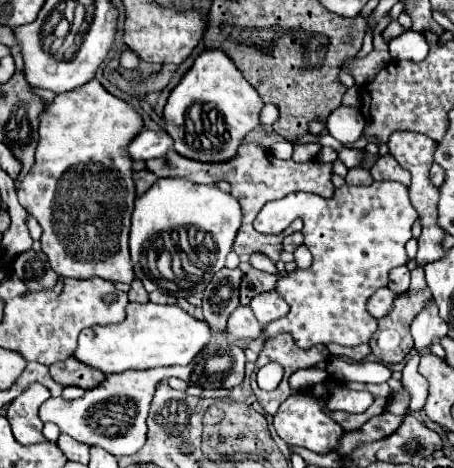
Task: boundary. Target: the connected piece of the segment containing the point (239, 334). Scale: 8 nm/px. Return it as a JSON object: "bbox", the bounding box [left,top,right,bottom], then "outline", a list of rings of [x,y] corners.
{"bbox":[227,305,261,339],"outline":[[[239,305],[227,319],[227,333],[237,339],[257,339],[261,335],[261,325],[255,319],[249,305]]]}

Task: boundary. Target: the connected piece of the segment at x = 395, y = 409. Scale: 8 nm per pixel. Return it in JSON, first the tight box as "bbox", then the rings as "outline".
{"bbox":[387,385,411,415],"outline":[[[401,385],[401,389],[391,395],[387,411],[395,413],[395,415],[405,415],[409,411],[409,403],[411,403],[411,393],[405,385]]]}

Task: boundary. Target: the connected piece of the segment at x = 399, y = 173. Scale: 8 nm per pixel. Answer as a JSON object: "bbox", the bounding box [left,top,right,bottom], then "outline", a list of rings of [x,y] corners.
{"bbox":[371,153,411,185],"outline":[[[391,153],[377,157],[377,161],[371,167],[371,175],[375,181],[399,181],[403,185],[411,183],[411,173],[403,169]]]}

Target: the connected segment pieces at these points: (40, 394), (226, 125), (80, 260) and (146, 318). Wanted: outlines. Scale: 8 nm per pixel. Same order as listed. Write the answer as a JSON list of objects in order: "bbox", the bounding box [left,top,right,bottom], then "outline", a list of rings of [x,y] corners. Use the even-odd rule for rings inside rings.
[{"bbox":[7,383,57,445],"outline":[[[33,383],[25,393],[21,393],[7,409],[7,419],[11,423],[13,435],[21,445],[35,445],[35,443],[53,443],[57,441],[47,441],[43,437],[43,423],[39,419],[39,407],[43,401],[47,401],[51,395],[49,391]]]},{"bbox":[163,49,263,161],"outline":[[[205,49],[195,57],[193,67],[181,77],[167,99],[163,111],[167,121],[165,131],[175,139],[175,151],[189,159],[225,161],[235,155],[243,137],[261,125],[259,113],[263,105],[257,89],[243,77],[227,53],[221,49]],[[213,109],[221,121],[213,121]]]},{"bbox":[17,79,143,283],"outline":[[[97,79],[83,87],[55,95],[55,99],[41,111],[39,117],[39,145],[31,171],[21,181],[17,195],[19,203],[39,221],[43,235],[41,247],[47,255],[51,269],[61,277],[91,279],[101,277],[107,281],[131,283],[135,279],[129,261],[129,223],[135,203],[133,159],[127,155],[131,139],[143,131],[141,115],[123,99],[111,95]]]},{"bbox":[73,303,213,375],"outline":[[[129,303],[125,321],[113,325],[93,325],[83,329],[79,335],[77,351],[73,355],[79,361],[111,375],[129,369],[187,365],[203,351],[203,347],[209,345],[211,337],[213,331],[207,321],[195,319],[177,305]]]}]

